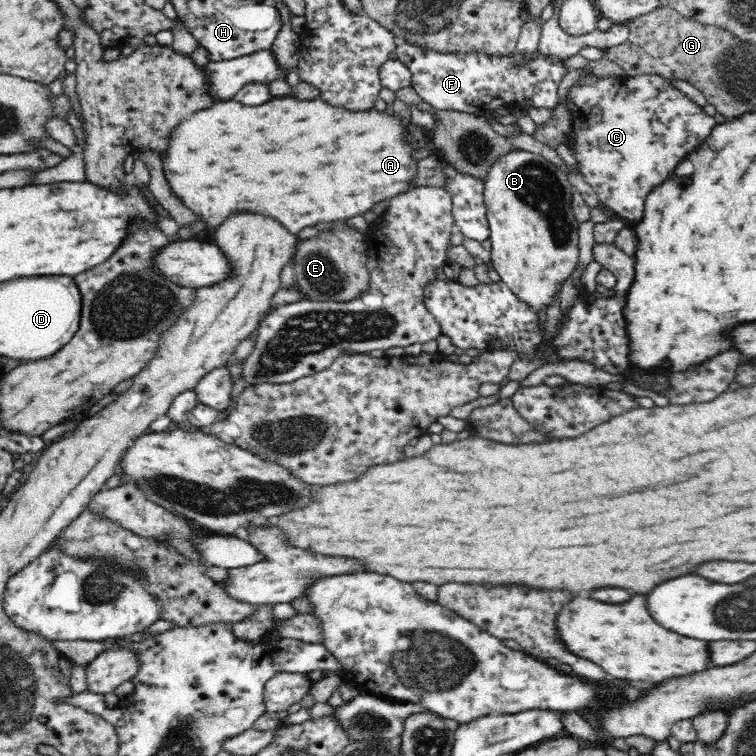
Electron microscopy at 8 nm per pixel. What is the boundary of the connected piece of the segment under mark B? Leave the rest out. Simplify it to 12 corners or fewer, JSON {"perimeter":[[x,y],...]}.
{"perimeter":[[513,149],[484,176],[491,261],[538,312],[578,267],[575,186]]}

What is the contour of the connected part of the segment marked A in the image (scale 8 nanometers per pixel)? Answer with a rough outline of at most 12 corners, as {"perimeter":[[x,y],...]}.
{"perimeter":[[234,99],[187,116],[161,162],[206,232],[292,234],[408,192],[392,113]]}

